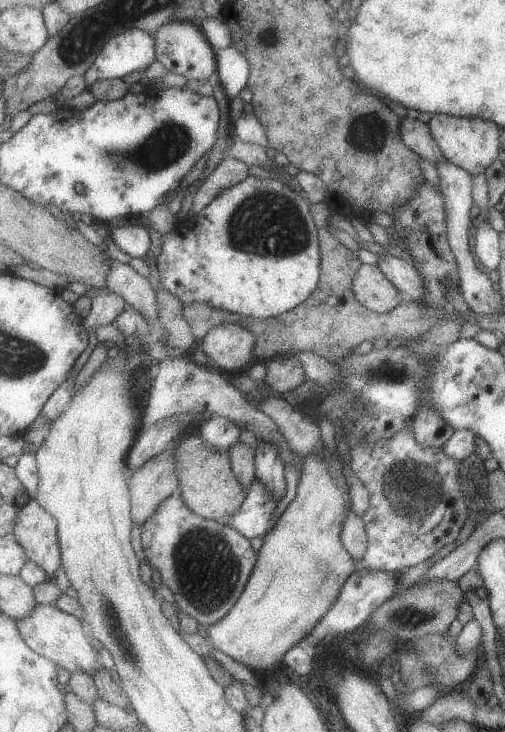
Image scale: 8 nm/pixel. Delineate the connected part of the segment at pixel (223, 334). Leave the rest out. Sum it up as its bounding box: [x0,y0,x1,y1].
[203,324,255,372]

